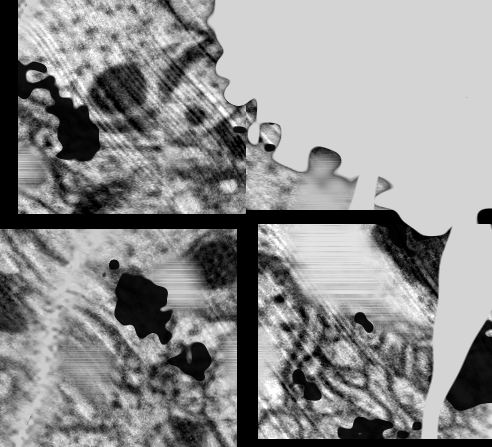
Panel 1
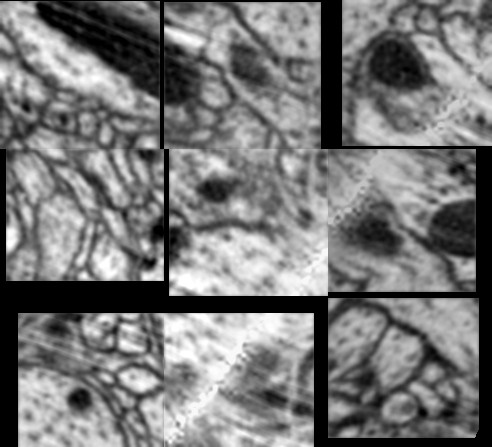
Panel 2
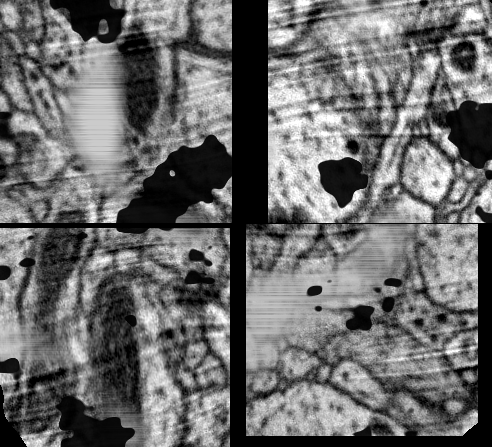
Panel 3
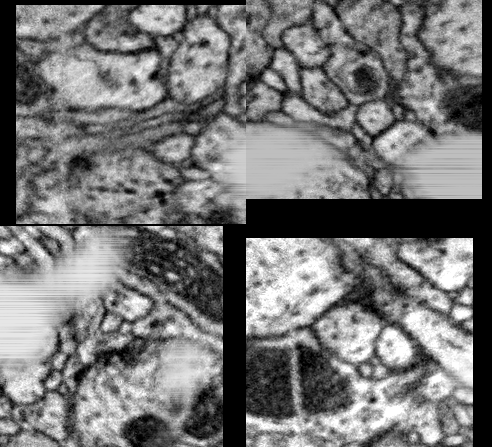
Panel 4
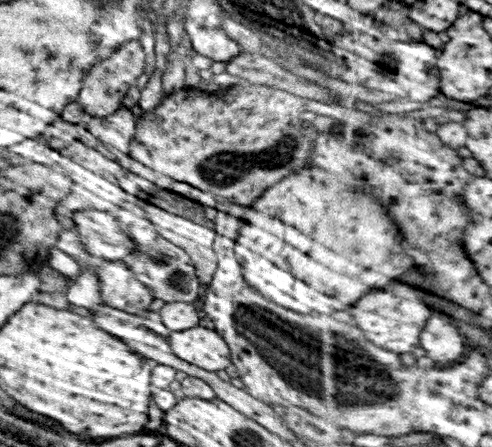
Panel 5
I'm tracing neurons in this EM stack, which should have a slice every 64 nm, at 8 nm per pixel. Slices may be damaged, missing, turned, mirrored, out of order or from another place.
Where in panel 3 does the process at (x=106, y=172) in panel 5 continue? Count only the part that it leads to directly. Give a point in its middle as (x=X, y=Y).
(x=312, y=324)

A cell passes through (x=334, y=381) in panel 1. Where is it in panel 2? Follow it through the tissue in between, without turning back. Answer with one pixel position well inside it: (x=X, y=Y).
(x=88, y=197)

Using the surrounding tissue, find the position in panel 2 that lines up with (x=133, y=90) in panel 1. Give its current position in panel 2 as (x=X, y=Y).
(x=270, y=369)

